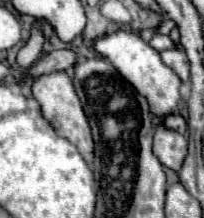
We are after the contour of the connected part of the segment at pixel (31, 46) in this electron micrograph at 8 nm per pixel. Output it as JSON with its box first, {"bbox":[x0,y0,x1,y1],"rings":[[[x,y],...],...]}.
{"bbox":[19,20,45,68],"rings":[[[35,20],[35,24],[31,26],[31,36],[29,36],[29,40],[27,40],[25,46],[19,50],[19,52],[21,52],[21,56],[19,56],[19,66],[21,66],[21,68],[31,66],[31,64],[39,58],[39,54],[41,54],[41,50],[43,50],[43,42],[45,42],[45,36],[43,36],[43,32],[41,32],[41,20]]]}

